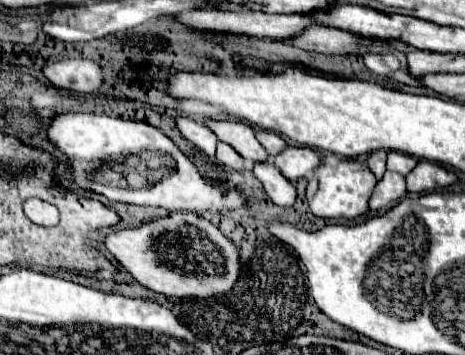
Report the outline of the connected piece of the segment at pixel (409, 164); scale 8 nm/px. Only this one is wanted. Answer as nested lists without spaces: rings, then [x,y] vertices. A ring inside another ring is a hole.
[[[389,152],[387,156],[387,170],[393,170],[393,172],[399,172],[399,174],[409,174],[413,168],[415,168],[417,160],[407,156],[407,154],[399,154],[399,152]]]

